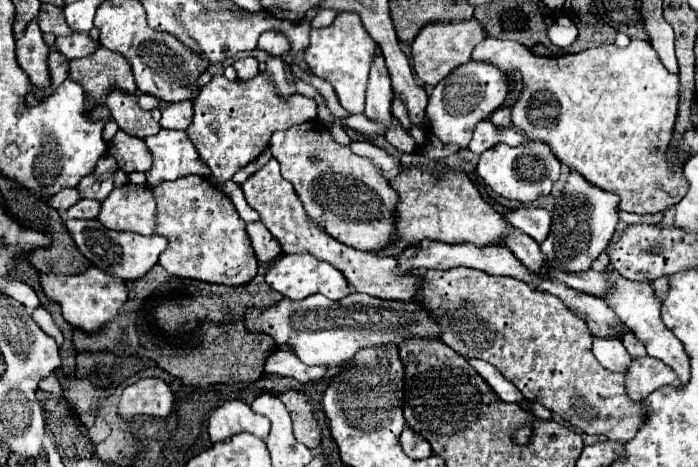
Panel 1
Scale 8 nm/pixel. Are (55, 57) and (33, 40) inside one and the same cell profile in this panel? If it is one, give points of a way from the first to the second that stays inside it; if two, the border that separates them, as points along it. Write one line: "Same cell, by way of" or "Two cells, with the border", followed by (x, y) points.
Two cells, with the border (36, 90), (40, 88), (49, 89), (49, 87), (51, 86), (50, 71), (48, 68), (48, 58), (49, 53), (52, 49)

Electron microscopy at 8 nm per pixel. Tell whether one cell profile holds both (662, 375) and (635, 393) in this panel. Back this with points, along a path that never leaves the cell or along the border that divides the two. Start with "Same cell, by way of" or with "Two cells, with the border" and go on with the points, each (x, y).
Same cell, by way of (648, 383)

